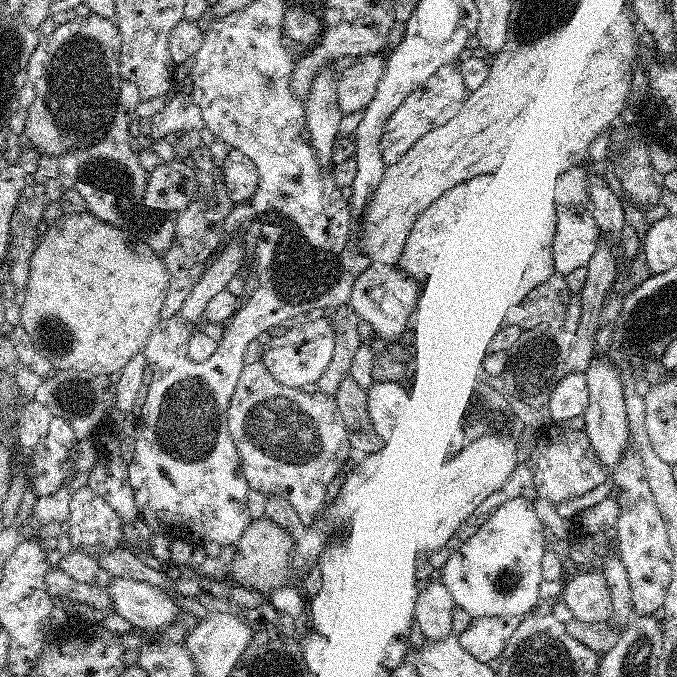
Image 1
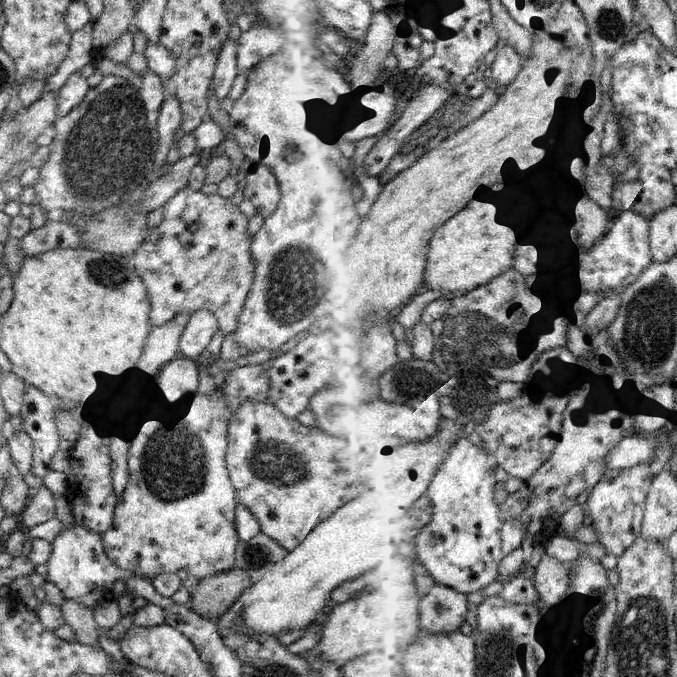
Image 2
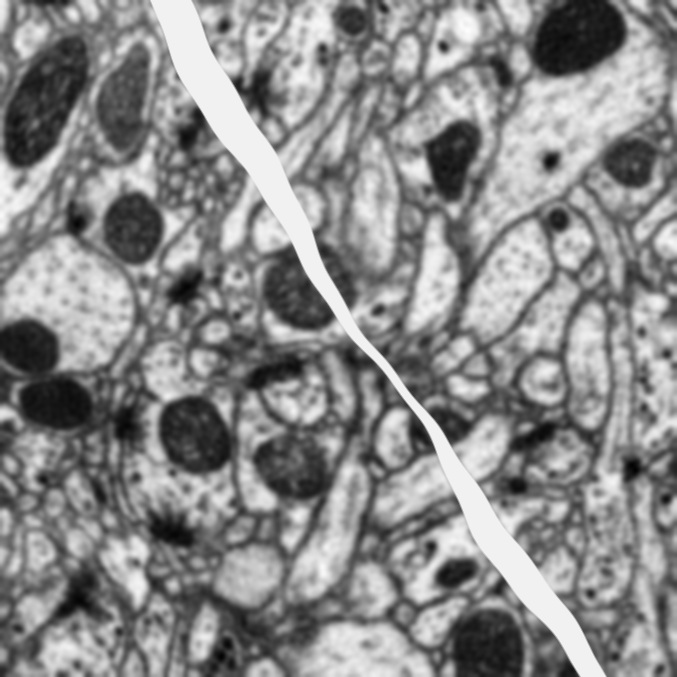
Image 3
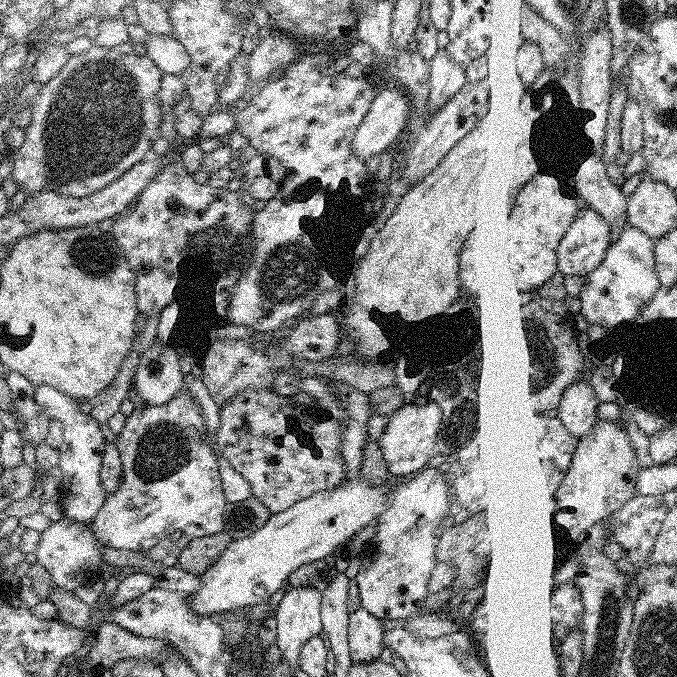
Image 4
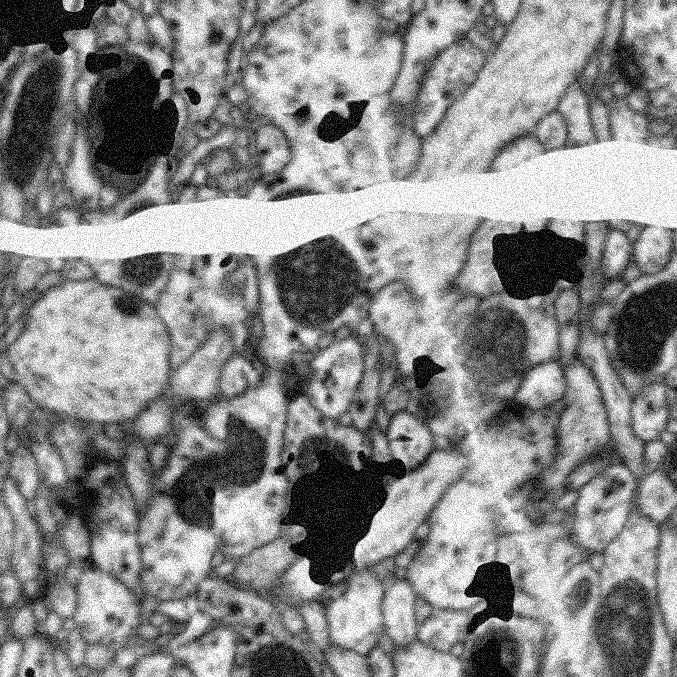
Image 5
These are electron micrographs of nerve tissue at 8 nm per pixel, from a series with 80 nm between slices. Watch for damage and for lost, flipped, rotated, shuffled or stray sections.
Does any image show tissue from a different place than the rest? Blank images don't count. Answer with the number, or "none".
none

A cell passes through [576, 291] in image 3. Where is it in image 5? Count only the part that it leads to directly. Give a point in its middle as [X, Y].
[511, 333]

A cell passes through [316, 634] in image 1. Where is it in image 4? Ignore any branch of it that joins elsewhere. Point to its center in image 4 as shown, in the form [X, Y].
[313, 660]

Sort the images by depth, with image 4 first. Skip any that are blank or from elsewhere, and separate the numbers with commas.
4, 2, 5, 1, 3

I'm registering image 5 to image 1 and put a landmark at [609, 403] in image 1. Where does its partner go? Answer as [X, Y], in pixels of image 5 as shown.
[588, 384]

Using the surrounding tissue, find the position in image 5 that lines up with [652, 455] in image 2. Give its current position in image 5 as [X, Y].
[640, 464]

